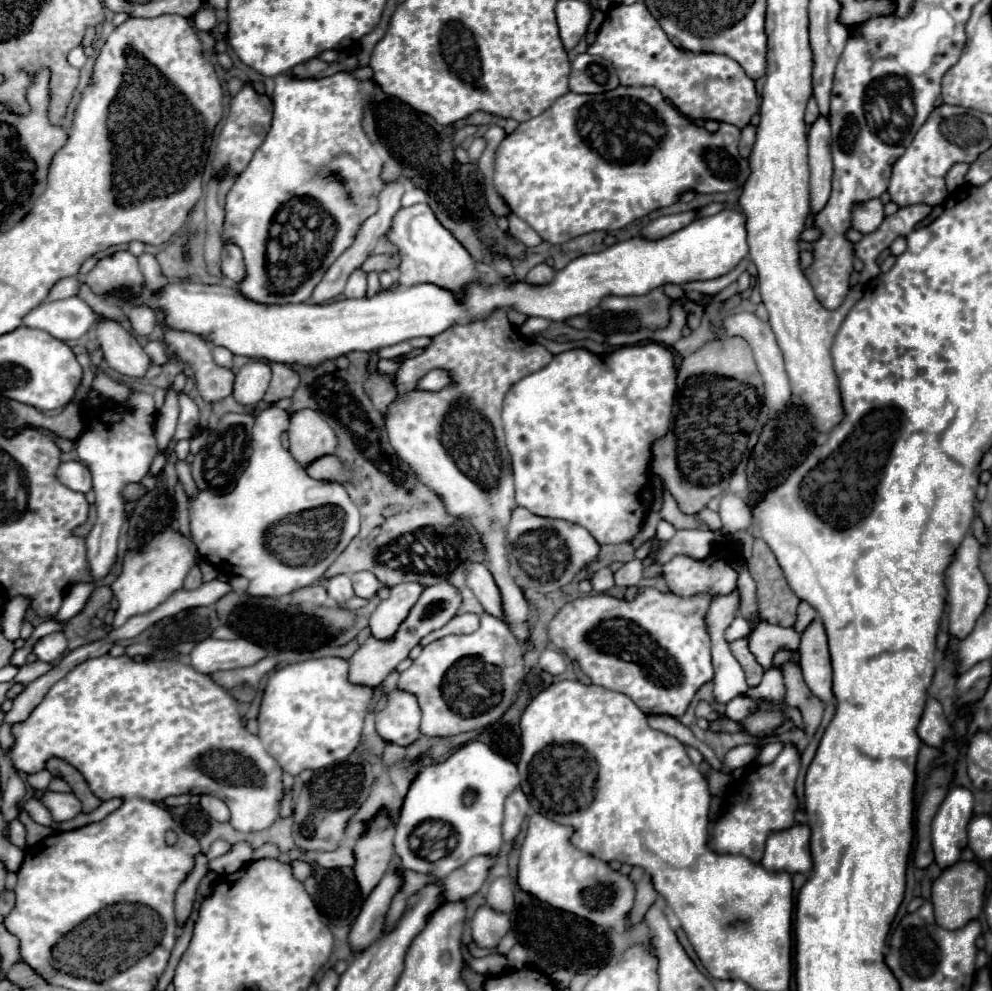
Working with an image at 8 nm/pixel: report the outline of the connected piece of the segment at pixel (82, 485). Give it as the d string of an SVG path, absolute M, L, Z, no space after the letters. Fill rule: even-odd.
M63 462L57 470L57 476L67 488L71 488L75 492L87 494L91 490L91 476L89 476L85 464L81 464L81 462Z

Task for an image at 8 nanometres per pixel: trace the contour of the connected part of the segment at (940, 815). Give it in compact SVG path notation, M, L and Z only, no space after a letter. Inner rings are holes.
M953 786L943 804L939 806L935 818L933 818L933 834L931 834L931 840L933 840L933 854L935 854L935 862L939 868L949 868L953 866L955 862L959 862L959 856L961 856L961 850L965 850L967 846L967 824L973 816L973 794L967 790L967 788L961 788L961 786Z

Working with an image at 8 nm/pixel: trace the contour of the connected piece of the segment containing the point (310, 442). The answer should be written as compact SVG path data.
M299 410L291 416L289 426L289 452L307 468L315 460L337 452L337 436L333 428L315 410Z

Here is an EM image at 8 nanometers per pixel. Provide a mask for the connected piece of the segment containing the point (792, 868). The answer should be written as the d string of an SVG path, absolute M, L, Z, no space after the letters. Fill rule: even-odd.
M793 824L791 828L771 832L761 864L771 872L809 872L813 866L809 852L809 836L811 830L805 824Z

